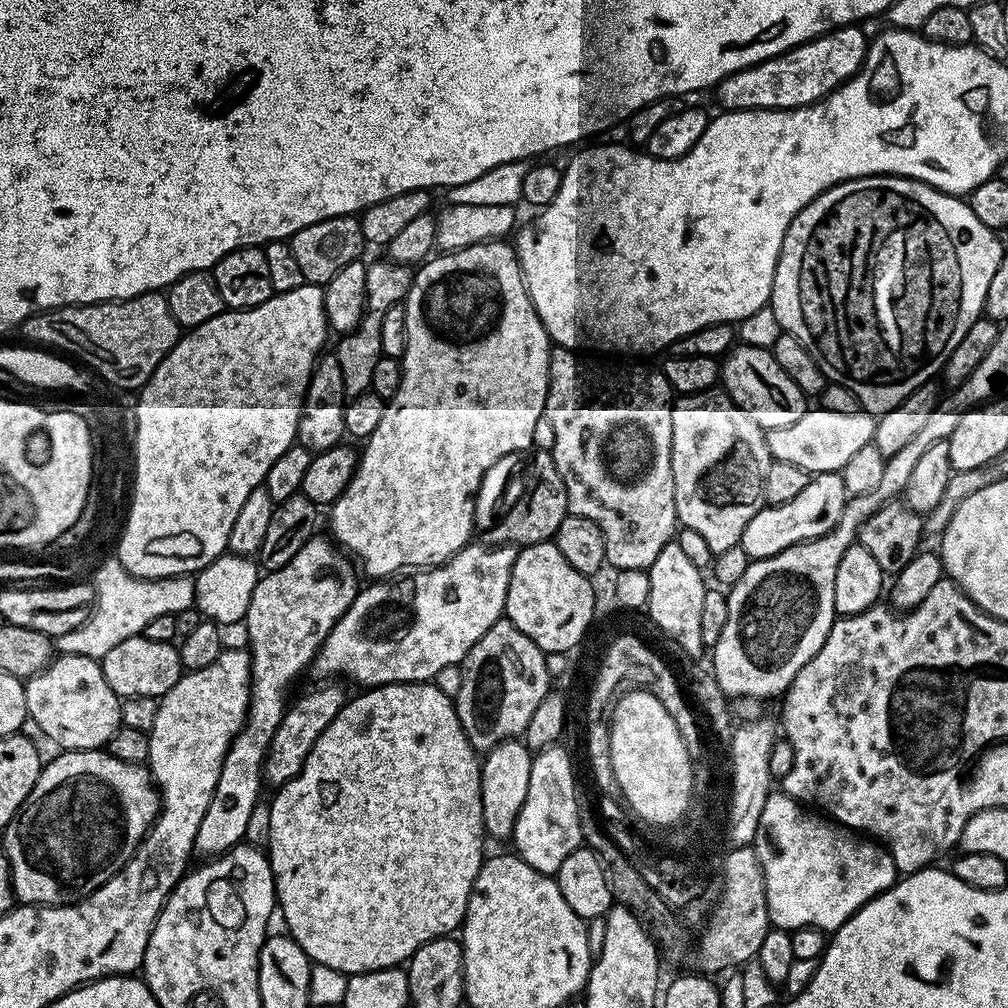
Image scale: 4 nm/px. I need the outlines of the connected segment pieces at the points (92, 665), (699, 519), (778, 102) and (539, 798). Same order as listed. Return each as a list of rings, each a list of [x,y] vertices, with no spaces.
[[[57,655],[52,663],[24,684],[31,723],[36,723],[64,750],[100,750],[121,727],[121,697],[106,682],[101,661],[88,656]]]
[[[723,390],[680,396],[675,401],[672,410],[672,469],[676,518],[683,527],[697,531],[713,554],[741,543],[747,523],[765,507],[764,469],[769,454],[764,434],[765,429],[760,428],[746,410],[737,408]]]
[[[846,24],[813,40],[802,42],[761,64],[738,70],[715,85],[716,100],[726,112],[745,112],[755,108],[801,108],[816,104],[842,86],[864,65],[870,43],[863,27]]]
[[[561,746],[543,748],[535,753],[530,766],[530,786],[526,790],[526,802],[522,802],[522,810],[516,819],[516,825],[512,831],[511,843],[516,843],[515,855],[519,856],[534,870],[555,874],[566,862],[566,858],[575,848],[581,847],[582,833],[580,831],[580,800],[576,796],[576,776],[572,773],[572,760],[568,752]]]

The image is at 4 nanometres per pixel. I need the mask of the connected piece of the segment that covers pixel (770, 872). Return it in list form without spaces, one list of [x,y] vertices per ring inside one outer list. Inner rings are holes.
[[[772,790],[758,819],[754,841],[756,857],[764,870],[767,886],[768,919],[777,928],[822,928],[835,930],[869,900],[880,896],[898,879],[896,863],[887,848],[875,839],[853,834],[849,829],[809,810],[782,790]]]

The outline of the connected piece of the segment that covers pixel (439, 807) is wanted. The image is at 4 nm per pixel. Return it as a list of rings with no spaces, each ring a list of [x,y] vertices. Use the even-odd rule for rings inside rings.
[[[432,682],[411,684],[382,684],[369,687],[361,696],[345,703],[344,708],[322,730],[322,738],[314,742],[306,766],[289,784],[284,784],[270,800],[270,834],[266,841],[268,863],[276,880],[276,899],[279,915],[284,915],[287,935],[302,946],[313,965],[321,964],[345,974],[373,972],[379,968],[395,968],[412,959],[426,942],[455,933],[464,923],[474,882],[486,859],[484,852],[484,819],[480,797],[480,765],[478,753],[462,730],[453,697],[442,694]]]

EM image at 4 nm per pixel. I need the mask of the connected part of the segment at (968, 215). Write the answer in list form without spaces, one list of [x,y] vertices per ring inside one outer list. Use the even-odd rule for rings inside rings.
[[[863,176],[857,180],[843,180],[840,184],[826,189],[818,198],[814,198],[790,222],[790,226],[782,238],[782,250],[776,259],[770,306],[778,318],[781,329],[790,333],[794,338],[798,338],[798,342],[802,342],[802,346],[806,346],[806,350],[814,358],[814,362],[818,362],[825,381],[846,386],[846,390],[850,390],[858,398],[863,411],[870,412],[873,416],[879,418],[884,413],[894,410],[899,404],[903,404],[904,399],[914,390],[921,388],[923,384],[935,381],[943,373],[944,363],[948,361],[950,354],[954,354],[954,346],[958,346],[958,342],[962,342],[962,338],[966,338],[966,330],[970,330],[970,326],[974,326],[974,322],[981,319],[984,312],[984,303],[986,302],[986,290],[990,290],[990,278],[994,278],[994,270],[998,270],[1002,258],[1006,255],[1006,248],[1000,245],[1000,240],[996,236],[999,235],[993,229],[982,226],[982,222],[978,222],[978,214],[974,214],[974,210],[968,205],[967,199],[952,196],[948,192],[939,192],[939,190],[932,188],[929,184],[923,184],[921,180],[910,180],[907,176]]]

